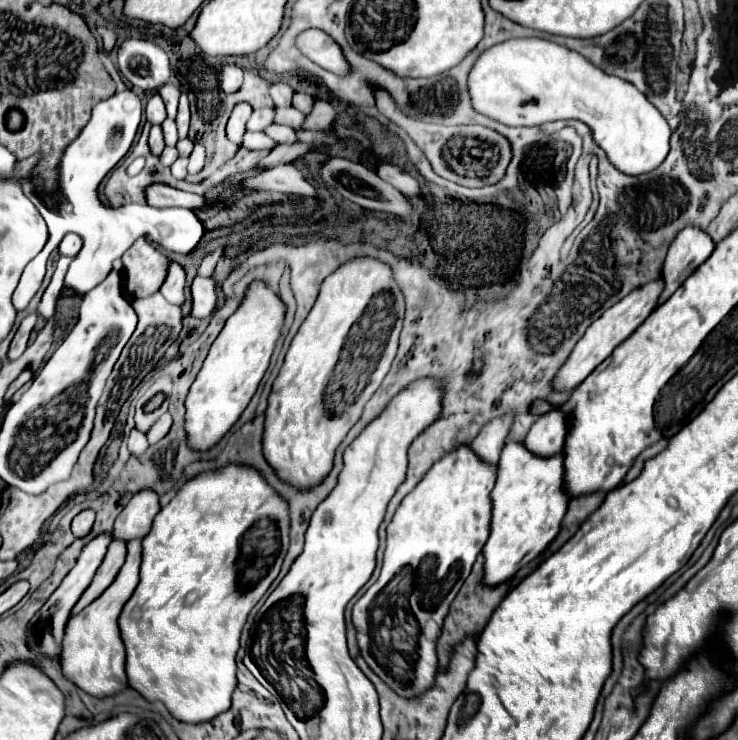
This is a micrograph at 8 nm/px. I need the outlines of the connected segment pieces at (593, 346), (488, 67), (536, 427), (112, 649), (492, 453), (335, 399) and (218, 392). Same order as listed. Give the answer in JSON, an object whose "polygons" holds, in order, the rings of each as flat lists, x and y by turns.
{"polygons":[[[660,277,656,281,642,285,640,289,634,289,634,293,630,293,628,297,624,297,622,301,612,305,600,319,596,319,586,329,584,337,576,343,568,361,558,371,558,377,554,379,554,389,572,389,572,387,580,385,586,379,586,375,590,371,594,371,596,365,600,365,616,349,616,345,620,345,624,339,628,339,638,329,638,325,642,325,644,319,658,307,658,299,660,299,662,291,664,291,664,279]],[[520,37,520,39,508,39,504,43,498,43,490,49,486,49,474,69,470,71,470,95,472,105,480,113,510,125,510,127,524,127,524,125,544,125,548,121,568,121,578,119,586,123,592,131,592,137,598,147,602,147,616,169,620,169,626,175,642,175,654,171,668,155,668,141,670,141,670,127,666,119,660,115,660,111,646,99,644,93,640,93,630,81,624,81,616,75,604,73,600,67,590,63,584,55,578,51,572,51,564,45,552,43,548,39,538,37]],[[552,409,544,413,528,431,524,443,530,451,538,453,540,457,550,457,564,449,568,433,568,415,562,409]],[[142,539,128,541,126,563,122,565,114,583,98,599,94,599,90,605,86,605,80,613,70,617,70,621,66,625,66,635,64,635,64,643,62,643,62,655,60,655,62,671,74,685,78,685,80,689,84,689,86,693,96,695,96,697,114,695,128,685,128,677,124,671,126,647,124,647,124,641,120,635,118,617,122,613,124,603,132,597,132,593,138,585,138,571,140,571,140,563,142,563,142,545,140,543,142,543]],[[506,413,502,417,492,419,490,423,486,423,482,427,482,431,478,433,478,437,472,441,472,449,490,463,498,463,500,459,500,451,506,443,508,431,514,423,514,413]],[[352,257,322,281,320,295,292,339,268,397,264,457,280,479,310,487,330,473,336,447,390,371,404,307,390,265,376,257]],[[252,281,238,309,228,317,220,337,212,343,210,353,186,397,186,433,190,447,206,451,234,425,248,407,252,395,264,377,276,341,280,339,286,317,286,303,264,281]]]}

